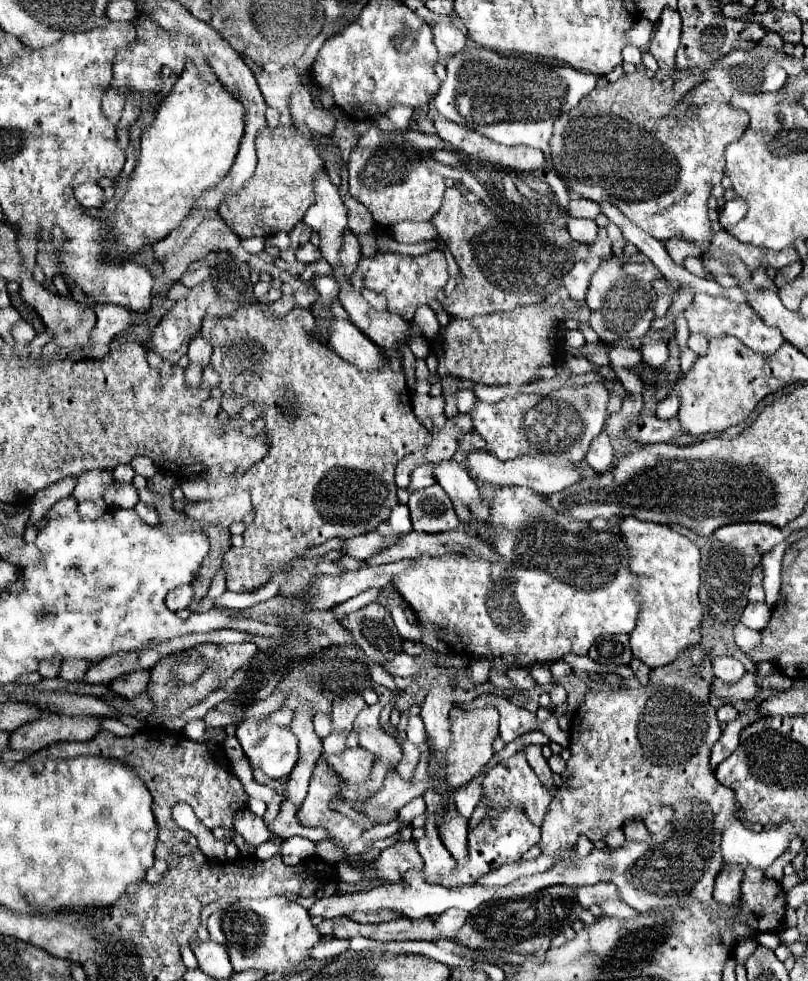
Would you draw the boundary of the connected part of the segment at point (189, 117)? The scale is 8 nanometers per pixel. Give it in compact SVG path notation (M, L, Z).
M187 64L185 72L175 82L173 90L161 102L153 124L143 132L139 146L139 160L129 178L127 192L121 202L117 202L111 224L113 238L121 240L125 254L133 256L145 250L151 244L161 242L189 212L195 200L217 182L225 178L229 172L235 154L239 150L239 142L243 136L243 106L229 94L221 82L203 84L193 64Z

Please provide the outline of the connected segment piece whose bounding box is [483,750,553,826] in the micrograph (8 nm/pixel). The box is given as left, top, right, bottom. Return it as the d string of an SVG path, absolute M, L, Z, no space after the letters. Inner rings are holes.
M523 750L517 752L515 756L511 756L511 758L499 762L495 768L487 770L487 774L485 774L485 778L483 778L483 784L485 784L485 802L491 804L491 810L487 812L487 818L499 816L499 812L501 812L505 806L509 806L509 804L519 804L519 806L523 806L523 810L525 810L525 814L529 816L529 820L531 820L533 824L541 826L543 816L545 816L545 812L549 810L549 804L551 804L551 800L553 800L551 792L537 780L537 776L535 776L535 772L531 770L531 766L529 766L529 762L527 762Z

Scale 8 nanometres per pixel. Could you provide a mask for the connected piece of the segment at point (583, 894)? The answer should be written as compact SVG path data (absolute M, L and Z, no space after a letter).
M595 884L595 886L581 886L575 890L577 902L583 908L589 908L591 904L595 904L601 898L619 898L617 888L613 884Z

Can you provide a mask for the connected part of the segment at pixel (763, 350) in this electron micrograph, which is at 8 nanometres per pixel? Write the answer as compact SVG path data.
M695 294L693 302L685 310L685 318L689 322L691 332L705 334L707 338L719 338L719 336L731 334L731 336L737 336L747 348L751 348L753 352L759 352L759 354L773 354L785 342L781 332L777 328L765 326L765 322L747 304L737 304L737 302L727 300L723 296Z

